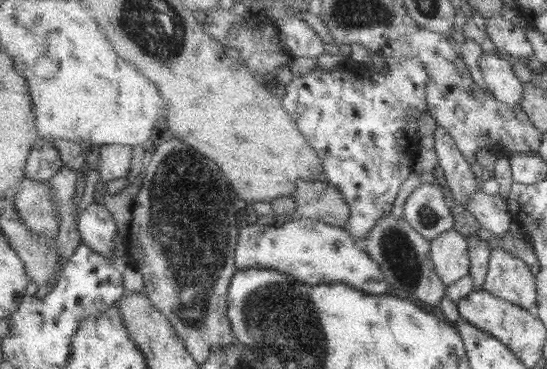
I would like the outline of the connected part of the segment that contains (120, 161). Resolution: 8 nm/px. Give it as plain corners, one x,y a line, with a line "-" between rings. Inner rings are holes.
103,144
100,146
99,171
104,180
116,180
130,174
132,168
132,146

